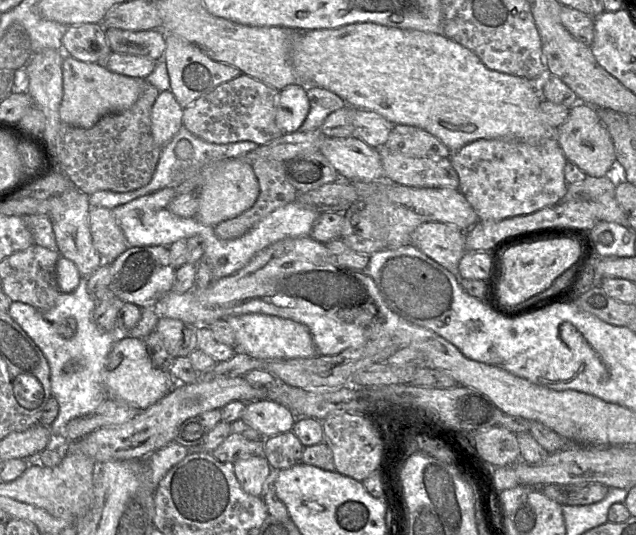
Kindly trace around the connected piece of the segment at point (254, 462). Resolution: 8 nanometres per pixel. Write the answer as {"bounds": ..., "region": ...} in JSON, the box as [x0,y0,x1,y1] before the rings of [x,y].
{"bounds":[234,456,271,496],"region":[[[264,456],[239,459],[234,463],[235,475],[243,490],[253,496],[261,496],[264,482],[271,467]]]}

